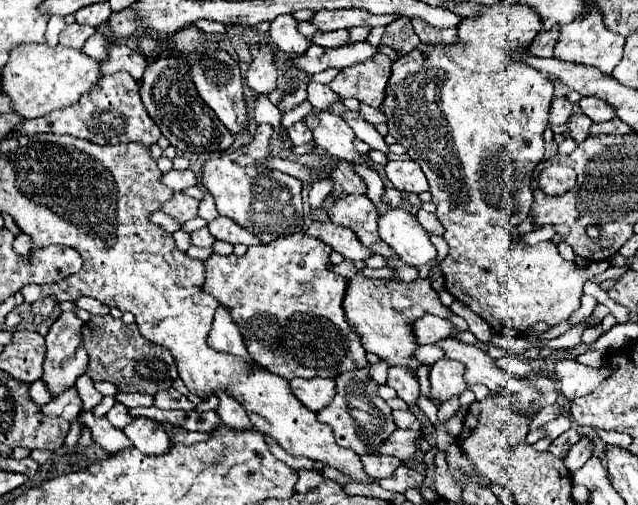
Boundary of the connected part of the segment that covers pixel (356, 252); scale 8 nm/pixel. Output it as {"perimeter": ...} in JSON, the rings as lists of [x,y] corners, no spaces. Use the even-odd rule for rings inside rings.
{"perimeter":[[[315,220],[315,222],[309,226],[307,234],[323,240],[323,242],[329,244],[333,250],[341,252],[345,260],[351,260],[351,262],[361,260],[361,262],[365,262],[369,256],[373,256],[373,252],[371,252],[367,246],[363,246],[363,244],[359,242],[359,238],[357,238],[351,230],[347,230],[347,228],[343,228],[343,226],[335,226],[335,224],[329,222],[329,220],[325,220],[325,222]]]}

